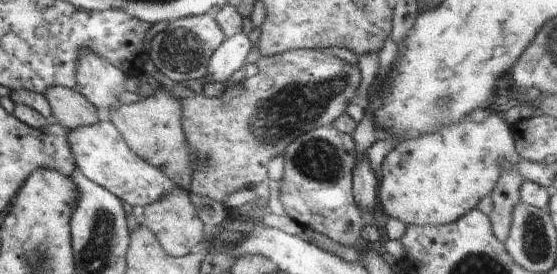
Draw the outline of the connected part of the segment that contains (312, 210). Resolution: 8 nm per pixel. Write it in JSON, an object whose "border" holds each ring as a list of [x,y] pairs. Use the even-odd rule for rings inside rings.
{"border":[[[319,126],[296,137],[284,151],[284,177],[288,193],[280,196],[285,214],[301,225],[317,231],[346,245],[356,248],[360,254],[371,245],[361,236],[366,225],[375,225],[373,210],[365,210],[356,204],[352,192],[352,173],[358,153],[351,135],[333,126]]]}

